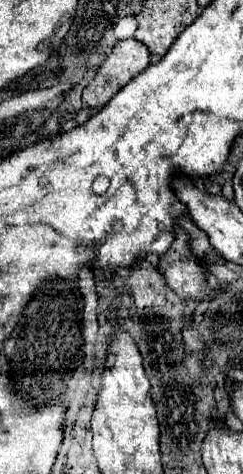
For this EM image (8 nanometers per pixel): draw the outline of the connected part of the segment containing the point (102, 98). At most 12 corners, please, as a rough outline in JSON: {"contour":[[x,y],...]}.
{"contour":[[136,39],[118,41],[82,103],[104,107],[112,95],[150,65]]}

